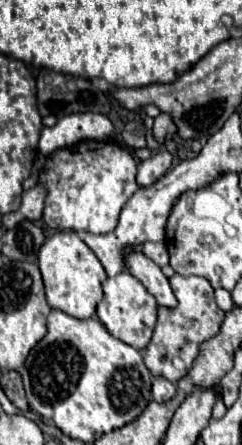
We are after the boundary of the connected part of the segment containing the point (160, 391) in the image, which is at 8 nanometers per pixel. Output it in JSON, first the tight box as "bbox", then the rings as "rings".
{"bbox":[153,378,177,402],"rings":[[[165,378],[153,380],[153,398],[157,402],[169,402],[177,394],[177,386]]]}

